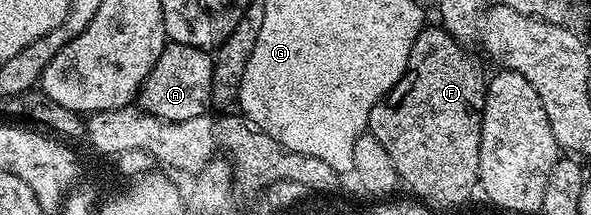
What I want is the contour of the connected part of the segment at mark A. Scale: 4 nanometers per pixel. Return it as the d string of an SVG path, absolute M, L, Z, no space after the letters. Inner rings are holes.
M170 41L162 53L157 54L153 60L154 66L146 82L140 90L140 105L146 112L165 121L183 121L193 117L203 116L207 112L206 105L211 104L210 92L213 83L214 58L209 52L200 47L185 45L179 41Z

